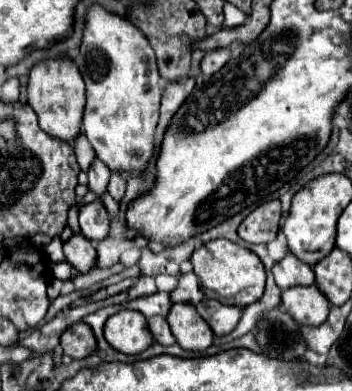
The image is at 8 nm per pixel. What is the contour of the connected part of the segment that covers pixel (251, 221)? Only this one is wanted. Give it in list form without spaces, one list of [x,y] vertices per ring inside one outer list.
[[[270,200],[252,210],[238,228],[238,236],[250,244],[268,244],[278,234],[280,200]]]

